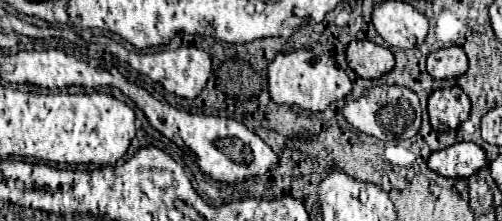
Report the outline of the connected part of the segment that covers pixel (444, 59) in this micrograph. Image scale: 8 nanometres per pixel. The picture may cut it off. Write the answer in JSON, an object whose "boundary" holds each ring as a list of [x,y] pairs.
{"boundary":[[[439,48],[427,56],[427,72],[433,78],[459,78],[467,70],[467,56],[463,48]]]}

